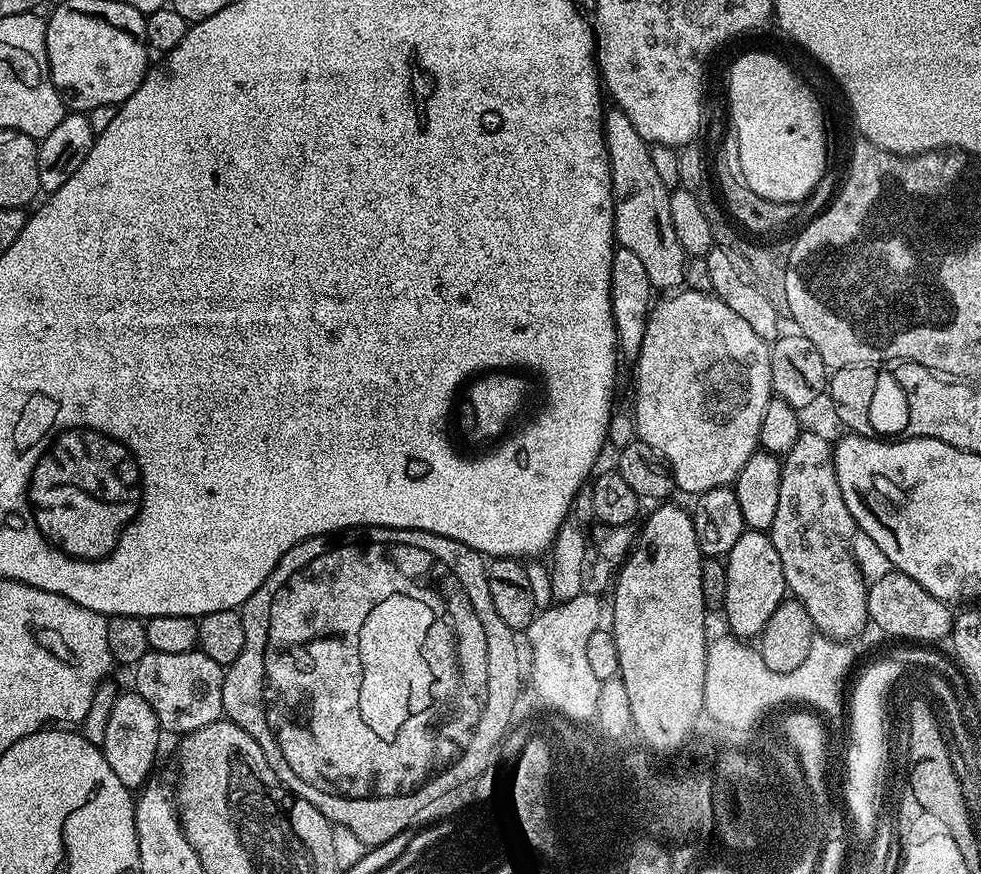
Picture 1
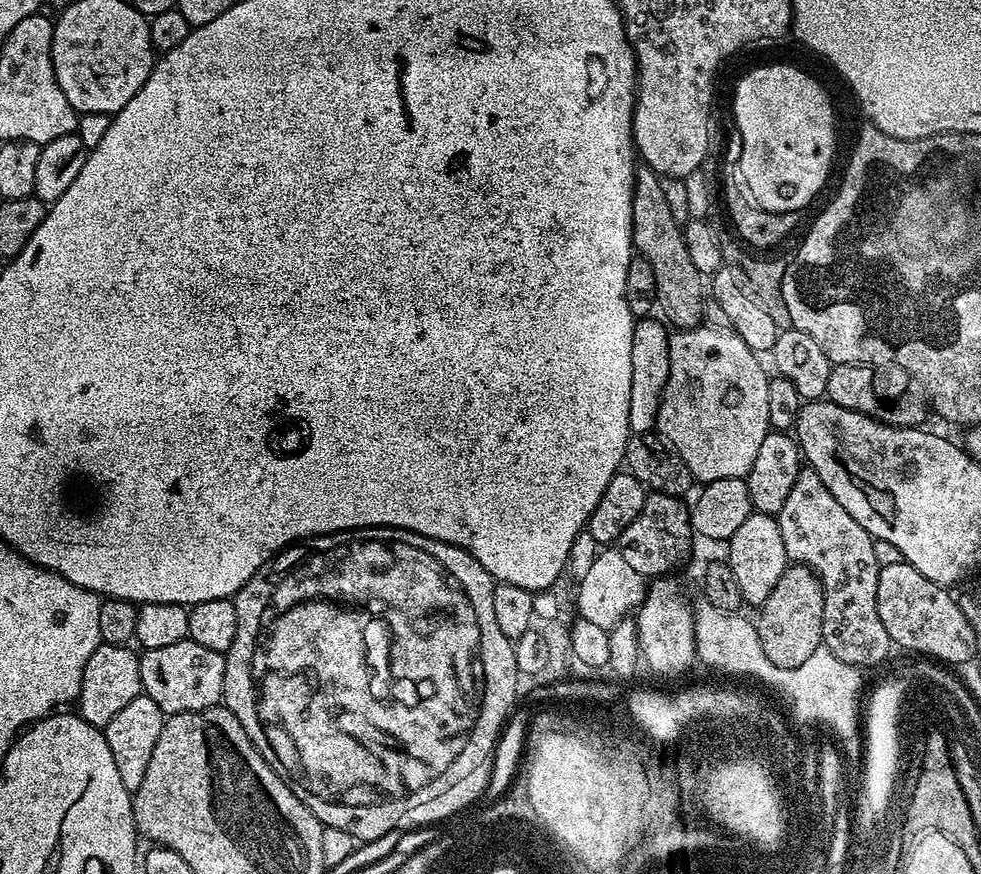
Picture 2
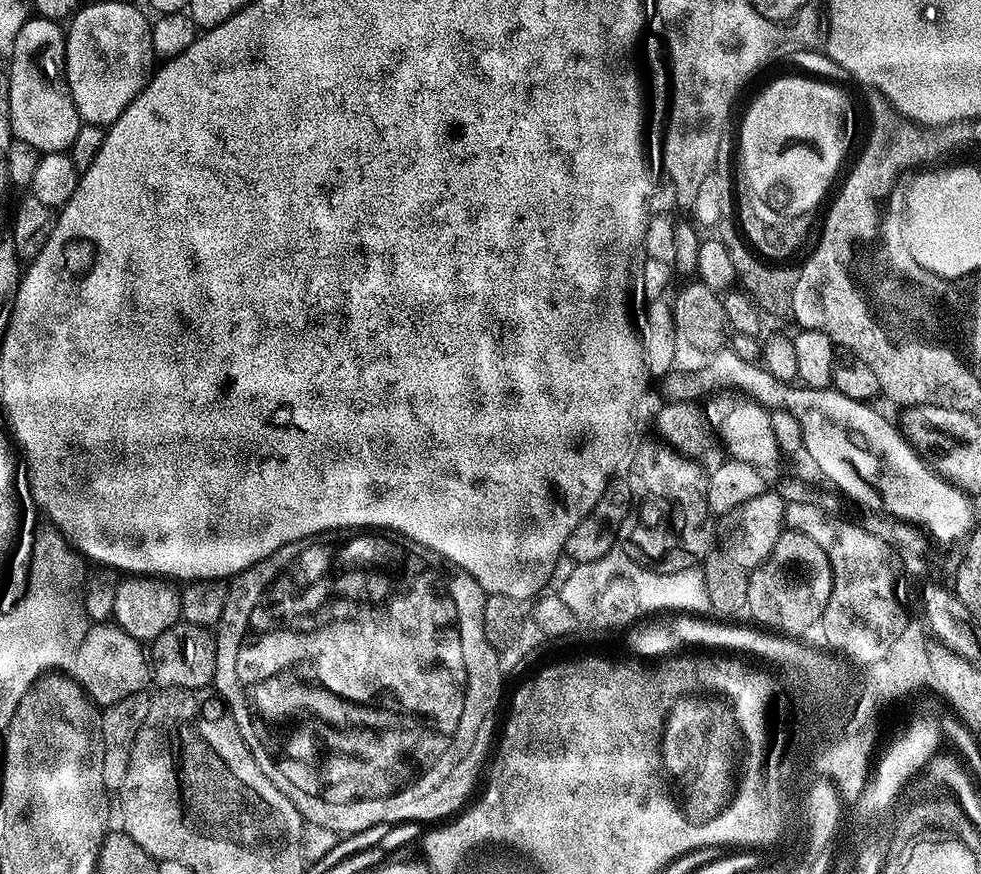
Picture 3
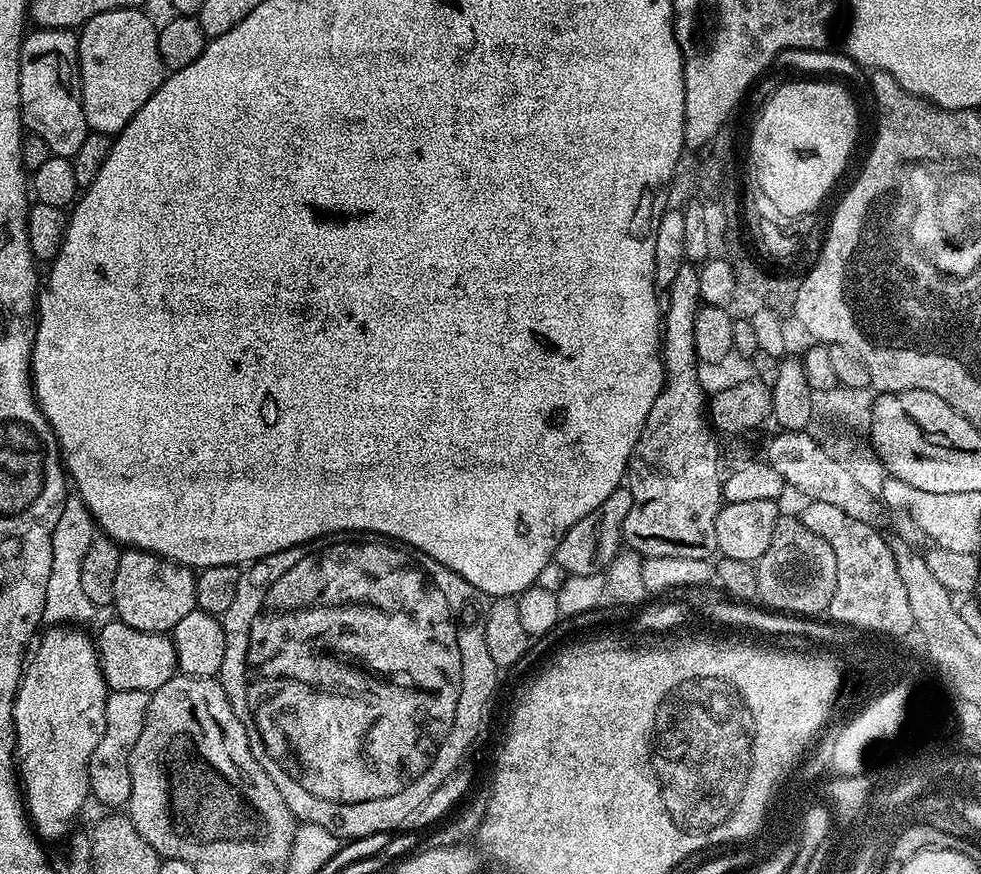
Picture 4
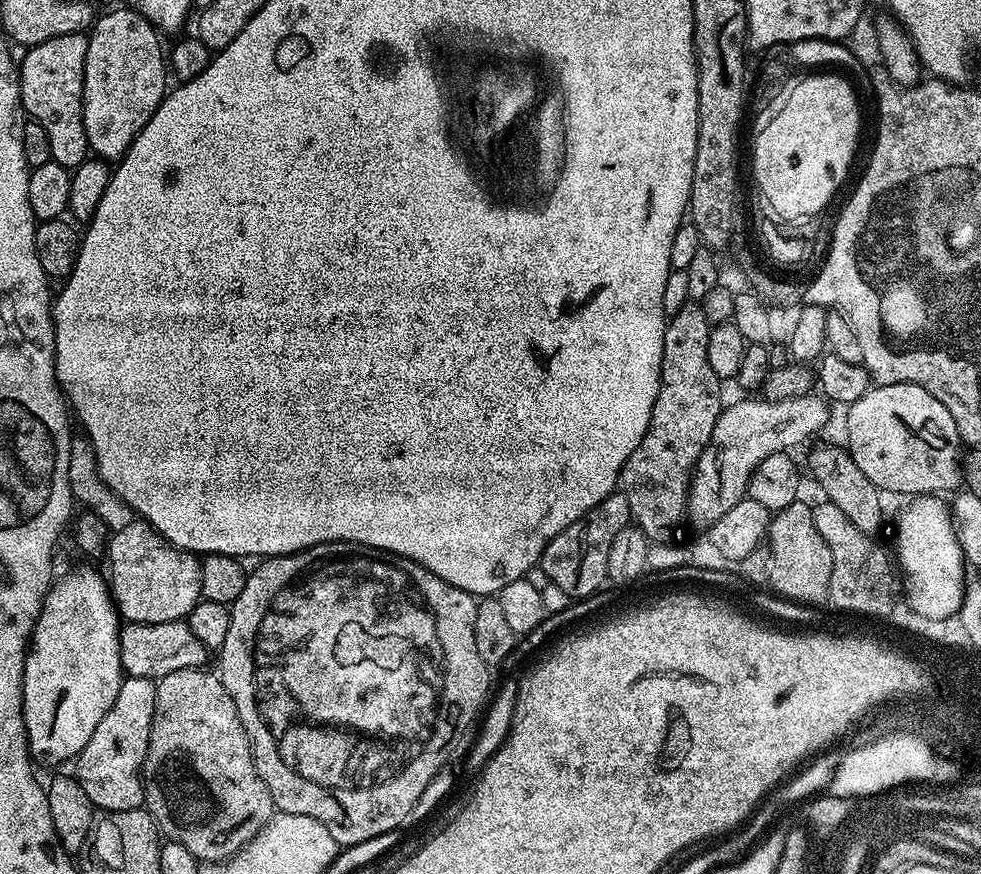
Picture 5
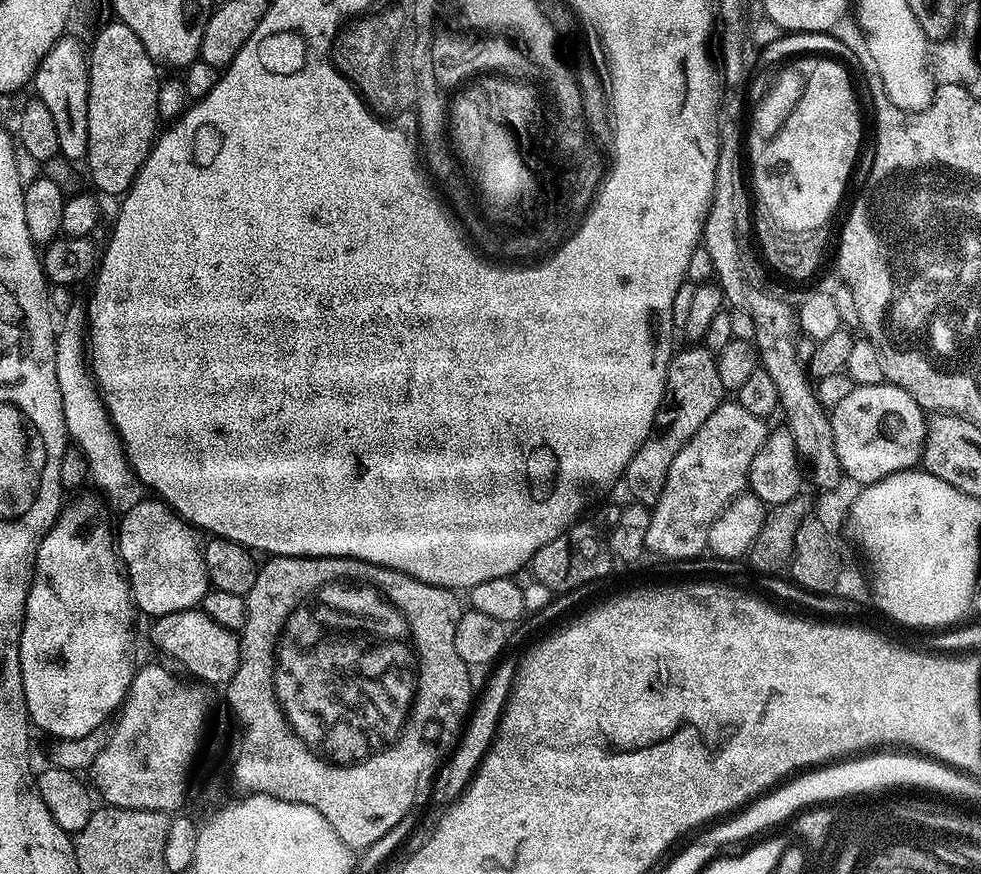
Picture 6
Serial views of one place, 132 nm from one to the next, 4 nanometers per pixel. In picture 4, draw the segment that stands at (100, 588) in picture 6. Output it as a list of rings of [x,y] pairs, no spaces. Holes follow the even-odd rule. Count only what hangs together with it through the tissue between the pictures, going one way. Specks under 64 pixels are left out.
[[[52,626],[47,629],[48,633],[39,640],[35,645],[36,653],[31,653],[30,659],[27,661],[24,674],[20,677],[20,689],[16,691],[16,701],[14,702],[14,710],[12,711],[12,721],[14,722],[14,730],[16,731],[16,766],[18,769],[18,780],[22,785],[22,795],[24,798],[24,807],[28,813],[29,821],[39,839],[47,842],[47,840],[56,840],[67,837],[73,831],[72,823],[76,820],[76,815],[84,808],[84,803],[89,803],[90,793],[88,791],[88,767],[90,766],[90,758],[94,754],[98,742],[104,733],[106,726],[106,702],[108,701],[109,686],[104,681],[104,675],[100,669],[100,656],[96,653],[96,641],[91,635],[87,636],[84,630],[76,626]]]

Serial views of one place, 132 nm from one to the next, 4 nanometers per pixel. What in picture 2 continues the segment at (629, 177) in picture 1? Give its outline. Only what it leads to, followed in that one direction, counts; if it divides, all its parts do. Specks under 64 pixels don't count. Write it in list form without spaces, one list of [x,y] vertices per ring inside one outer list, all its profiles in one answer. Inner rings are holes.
[[[637,167],[636,186],[632,194],[632,243],[635,251],[645,256],[654,270],[654,296],[655,299],[660,299],[660,304],[668,315],[667,323],[680,330],[694,328],[702,320],[700,315],[704,312],[706,284],[690,258],[681,225],[676,223],[660,181],[661,177],[653,168]]]

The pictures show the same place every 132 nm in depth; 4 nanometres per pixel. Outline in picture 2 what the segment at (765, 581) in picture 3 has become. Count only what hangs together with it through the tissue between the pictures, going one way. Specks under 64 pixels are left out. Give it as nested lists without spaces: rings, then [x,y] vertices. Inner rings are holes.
[[[789,563],[778,582],[774,582],[774,590],[770,590],[764,604],[759,605],[760,617],[754,620],[766,658],[779,668],[802,666],[814,650],[822,647],[823,609],[824,587],[819,576],[806,564]]]

